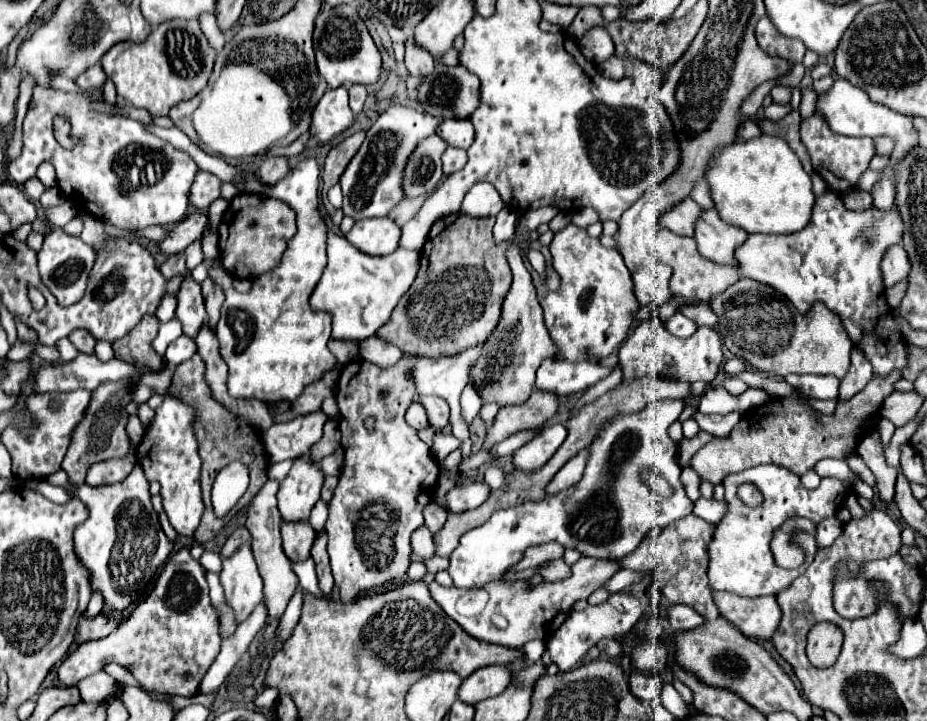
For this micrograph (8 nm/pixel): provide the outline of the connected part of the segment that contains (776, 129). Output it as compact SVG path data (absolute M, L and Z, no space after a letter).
M792 111L790 115L786 115L786 117L780 119L780 121L762 119L758 125L760 125L762 133L766 133L766 135L780 135L780 137L784 137L784 139L788 141L788 145L790 145L790 147L796 151L796 155L800 157L806 173L810 173L810 175L814 173L812 163L810 163L810 155L808 155L806 147L804 147L802 141L800 141L800 135L798 135L798 129L800 129L800 115L798 115L798 111Z

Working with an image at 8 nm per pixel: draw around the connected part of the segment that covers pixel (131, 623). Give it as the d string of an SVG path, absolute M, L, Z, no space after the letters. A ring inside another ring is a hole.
M182 547L168 557L150 595L130 613L116 633L106 639L82 643L66 655L58 667L58 681L68 685L70 673L96 671L96 665L108 665L114 661L128 669L146 689L192 697L198 691L202 675L210 669L218 653L218 615L208 597L204 569L190 557L188 547ZM186 673L192 677L184 679Z

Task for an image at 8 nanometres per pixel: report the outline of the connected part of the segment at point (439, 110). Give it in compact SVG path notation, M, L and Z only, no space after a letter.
M436 63L436 69L430 77L420 85L420 103L432 115L446 119L466 119L470 117L480 101L480 81L476 75L470 75L466 67L448 67L444 63Z

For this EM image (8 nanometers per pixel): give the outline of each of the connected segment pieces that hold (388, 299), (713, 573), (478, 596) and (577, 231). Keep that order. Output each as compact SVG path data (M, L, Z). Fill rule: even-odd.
M328 233L328 265L320 283L316 285L310 305L314 311L332 313L332 337L358 341L372 337L394 311L394 305L402 299L402 293L410 289L418 273L416 251L398 247L390 255L372 257L350 245L346 237Z
M758 465L752 469L746 469L736 475L728 475L724 479L726 487L726 501L728 501L728 513L726 517L716 525L714 539L710 543L710 587L714 591L728 591L742 597L760 597L760 595L778 595L780 591L788 589L796 577L800 577L810 561L814 561L814 555L818 551L816 541L812 539L810 545L810 559L806 559L804 565L800 565L796 571L788 571L776 565L770 541L772 535L782 523L790 517L806 517L812 523L820 523L826 517L834 517L838 509L842 507L850 485L840 479L822 479L818 489L806 489L800 483L800 477L778 467L778 465ZM742 483L752 483L756 489L766 489L766 497L758 507L748 507L738 497L738 487Z
M580 557L572 565L572 575L564 581L556 583L540 583L530 587L526 580L515 582L496 579L486 583L480 589L456 589L456 587L442 587L436 581L428 585L432 599L450 615L466 633L478 637L486 643L506 645L506 647L522 647L530 639L546 639L554 633L556 623L558 627L568 617L572 605L580 599L588 599L592 591L602 587L616 571L620 563L616 561L602 561L594 557Z
M568 225L558 231L550 243L554 269L562 277L560 289L548 293L542 301L544 321L550 337L568 361L582 361L586 347L602 359L610 355L624 339L632 325L632 311L640 307L632 293L630 271L616 249L608 249L600 239L592 239L586 229Z

